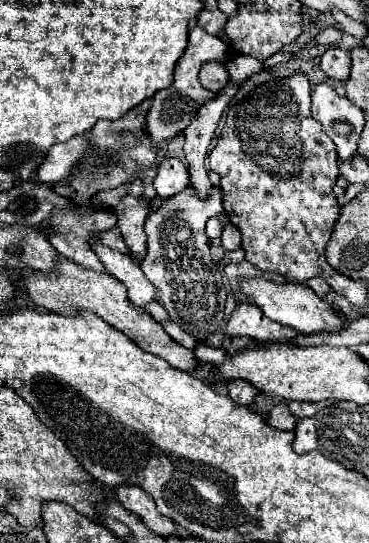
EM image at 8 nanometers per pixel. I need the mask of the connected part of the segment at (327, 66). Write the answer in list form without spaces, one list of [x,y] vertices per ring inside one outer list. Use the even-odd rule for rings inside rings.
[[[329,48],[323,56],[321,56],[321,70],[339,82],[345,82],[349,78],[351,72],[351,52],[343,50],[343,48]]]

